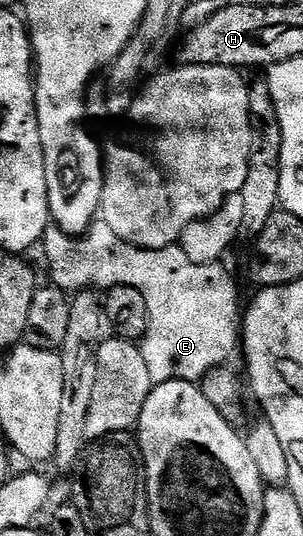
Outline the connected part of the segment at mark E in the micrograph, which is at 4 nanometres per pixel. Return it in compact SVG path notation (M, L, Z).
M100 218L95 219L94 223L85 234L80 236L69 236L62 228L51 226L46 229L40 241L40 249L46 255L46 264L50 267L50 280L49 283L55 288L63 290L67 294L77 293L79 290L94 289L105 290L112 286L132 286L136 290L140 290L140 294L144 294L144 303L148 306L148 330L145 336L140 341L142 349L142 357L144 358L144 366L148 366L148 374L145 379L151 385L163 384L164 382L172 382L173 380L188 380L191 382L200 382L206 376L206 371L209 368L216 368L225 365L229 360L228 358L233 354L235 348L240 344L240 308L238 312L238 292L236 284L231 274L222 266L223 263L217 262L215 264L201 265L192 262L188 258L184 250L179 246L171 246L169 248L138 248L134 244L121 240L120 237L108 227Z

